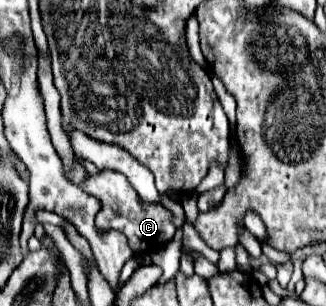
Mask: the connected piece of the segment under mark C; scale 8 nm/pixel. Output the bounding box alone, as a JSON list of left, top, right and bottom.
[80,170,176,254]

